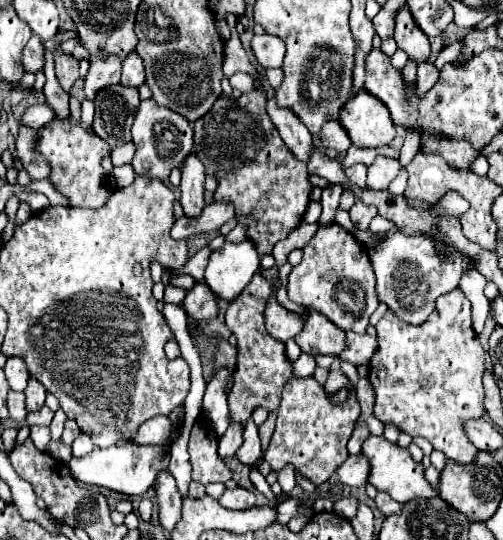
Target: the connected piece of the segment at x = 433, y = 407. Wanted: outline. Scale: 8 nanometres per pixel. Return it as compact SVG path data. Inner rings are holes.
M460 289L436 299L436 309L430 313L428 321L412 327L400 319L396 319L390 311L376 325L378 331L378 349L370 359L370 383L376 393L374 413L380 421L396 423L404 433L412 437L424 437L432 443L434 449L442 451L446 459L454 459L460 463L472 463L478 449L468 441L464 433L464 421L480 419L484 415L484 347L478 339L478 333L472 327L470 317L470 301Z

